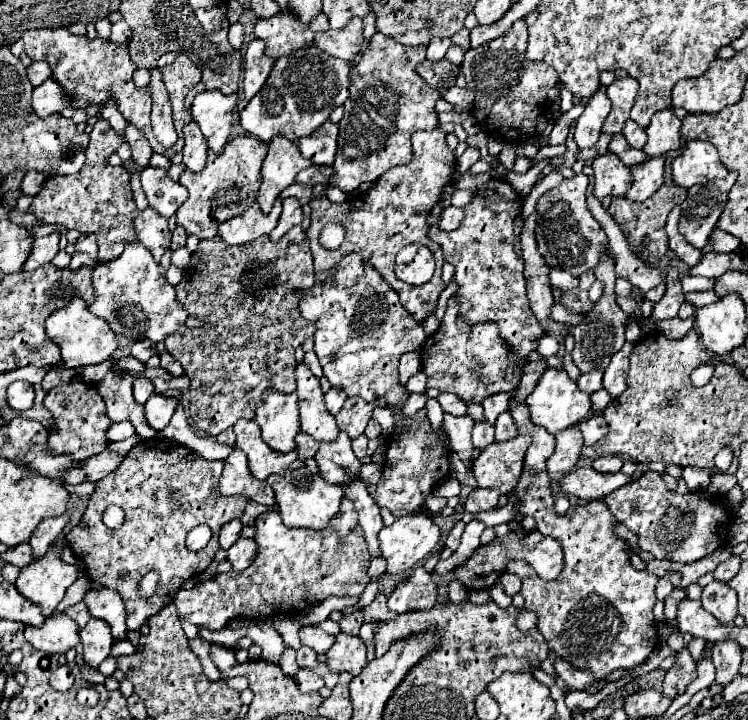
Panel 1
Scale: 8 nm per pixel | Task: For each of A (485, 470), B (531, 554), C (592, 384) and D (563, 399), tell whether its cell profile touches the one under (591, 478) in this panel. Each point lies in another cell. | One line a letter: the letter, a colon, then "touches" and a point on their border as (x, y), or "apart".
A: apart
B: apart
C: apart
D: apart

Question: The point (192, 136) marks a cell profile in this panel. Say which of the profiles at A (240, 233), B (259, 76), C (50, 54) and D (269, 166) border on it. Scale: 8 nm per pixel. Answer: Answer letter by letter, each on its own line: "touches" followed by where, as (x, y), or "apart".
A: apart
B: apart
C: touches (183, 142)
D: apart

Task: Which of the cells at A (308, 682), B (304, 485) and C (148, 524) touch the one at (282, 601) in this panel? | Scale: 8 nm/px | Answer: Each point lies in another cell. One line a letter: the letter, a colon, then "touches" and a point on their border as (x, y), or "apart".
A: apart
B: touches (308, 528)
C: touches (175, 594)

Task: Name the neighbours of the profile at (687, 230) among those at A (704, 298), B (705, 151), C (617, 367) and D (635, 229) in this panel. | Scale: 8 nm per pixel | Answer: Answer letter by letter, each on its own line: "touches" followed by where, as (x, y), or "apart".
A: apart
B: touches (709, 180)
C: apart
D: touches (685, 196)

